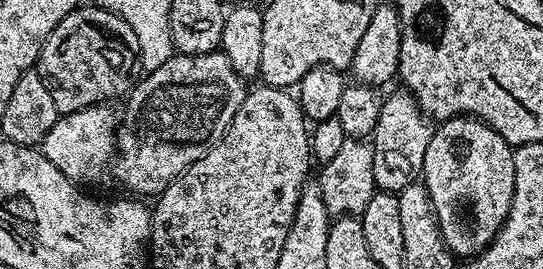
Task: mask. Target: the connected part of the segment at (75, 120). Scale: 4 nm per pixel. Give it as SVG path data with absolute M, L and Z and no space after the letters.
M91 105L88 109L82 109L76 113L68 113L60 116L57 123L45 135L41 146L41 152L53 167L57 167L71 181L84 183L83 181L95 181L102 173L103 168L108 168L109 159L116 156L115 130L117 128L116 114L111 114L112 106Z

